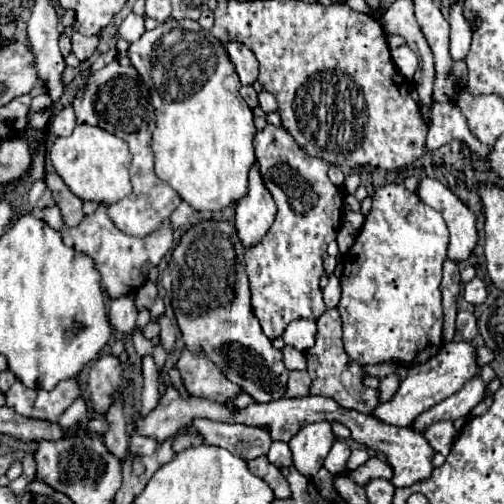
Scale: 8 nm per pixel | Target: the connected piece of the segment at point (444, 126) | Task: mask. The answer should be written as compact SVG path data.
M435 103L433 105L433 113L431 113L431 125L429 125L429 133L425 139L425 149L433 151L453 139L461 139L465 141L477 155L487 157L489 149L485 143L477 141L477 137L473 137L473 133L467 127L465 115L461 113L461 109L457 109L457 105L453 103Z

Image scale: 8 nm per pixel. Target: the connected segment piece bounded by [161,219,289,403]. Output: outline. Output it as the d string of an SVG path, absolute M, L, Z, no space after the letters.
M215 219L201 221L189 227L179 239L167 269L161 273L161 283L171 299L171 305L175 307L175 317L185 345L191 351L201 349L215 365L223 369L229 381L241 385L257 403L269 403L285 395L289 371L283 365L283 353L271 345L265 333L261 333L261 325L253 315L243 255L245 247L241 245L235 227L229 221L215 221Z

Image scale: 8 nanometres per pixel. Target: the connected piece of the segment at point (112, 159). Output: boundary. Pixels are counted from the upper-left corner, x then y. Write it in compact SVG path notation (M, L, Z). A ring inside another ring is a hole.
M85 123L77 125L71 135L59 137L53 143L49 157L51 157L51 163L57 171L57 175L83 201L97 201L97 203L113 205L131 193L129 147L123 139L119 139L113 133L107 133L101 127L93 127L93 125L85 125Z

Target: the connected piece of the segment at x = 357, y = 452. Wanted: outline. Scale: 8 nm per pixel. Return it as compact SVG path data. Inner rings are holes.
M353 449L353 451L351 451L351 457L349 457L349 461L347 461L347 469L353 471L353 469L357 469L359 465L363 465L367 459L369 459L367 449Z

